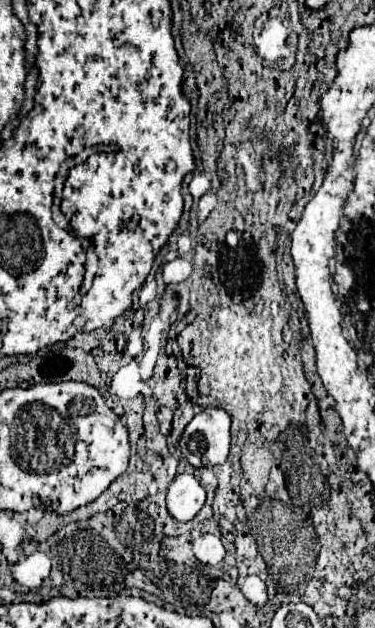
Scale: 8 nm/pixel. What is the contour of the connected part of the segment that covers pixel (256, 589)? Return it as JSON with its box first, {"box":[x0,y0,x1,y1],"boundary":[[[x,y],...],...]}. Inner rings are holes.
{"box":[239,576,267,606],"boundary":[[[247,576],[239,584],[243,596],[253,602],[255,606],[265,606],[267,604],[267,586],[259,576]]]}

